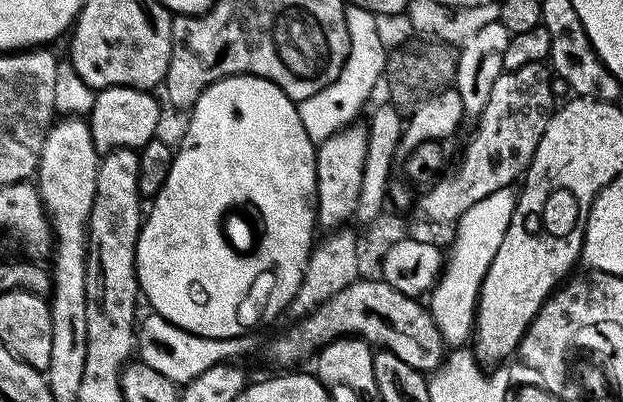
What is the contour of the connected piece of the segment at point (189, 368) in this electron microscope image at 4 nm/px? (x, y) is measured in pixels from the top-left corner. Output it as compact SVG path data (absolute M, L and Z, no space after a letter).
M149 312L139 322L137 328L137 352L140 361L158 370L176 384L184 384L199 373L203 373L213 364L228 360L235 360L249 348L248 337L231 337L229 339L207 339L201 335L194 335L189 331L181 330L159 315Z

